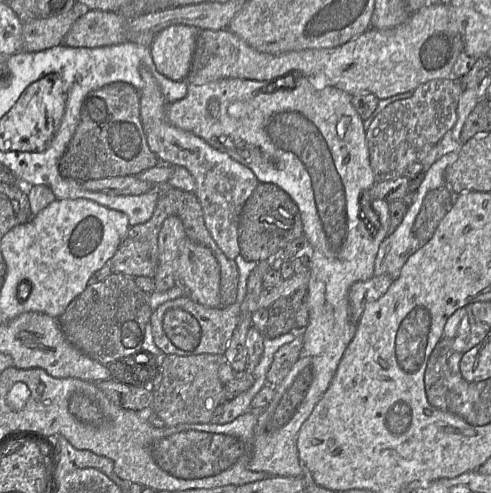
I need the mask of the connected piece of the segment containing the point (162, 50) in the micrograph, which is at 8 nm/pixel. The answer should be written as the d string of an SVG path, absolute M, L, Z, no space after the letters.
M174 25L157 34L150 51L158 72L174 81L185 80L200 32L194 26Z

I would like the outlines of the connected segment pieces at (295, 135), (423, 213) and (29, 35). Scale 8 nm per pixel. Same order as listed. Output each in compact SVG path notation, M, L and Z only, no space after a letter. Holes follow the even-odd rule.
M291 75L282 80L272 80L271 82L268 82L225 78L200 85L189 84L187 95L183 99L168 105L166 116L169 123L173 126L191 132L202 138L213 148L227 154L235 161L248 167L255 174L259 182L272 183L279 186L290 195L299 208L303 224L303 236L309 244L310 270L308 273L309 279L307 284L309 322L301 334L303 346L298 360L275 388L273 398L269 404L257 413L251 439L253 457L250 463L250 469L252 471L265 472L271 477L299 477L304 475L304 467L299 459L297 449L297 436L299 430L312 413L317 402L328 389L337 371L338 365L356 332L356 323L352 321L350 315L348 299L349 289L355 282L366 281L374 276L376 255L381 243L390 234L390 222L389 203L382 199L372 198L372 188L375 186L376 180L370 164L366 129L363 124L363 119L359 116L351 102L352 96L349 93L334 87L325 87L322 90L318 90L302 75ZM365 203L371 203L374 207L374 212L370 214L370 224L368 224L369 216L367 214L369 210L365 209L367 207Z
M448 186L432 190L425 196L414 223L414 234L421 246L432 238L439 223L451 209L455 196Z
M78 2L67 13L50 18L36 18L24 22L22 50L38 52L63 43L73 23L84 13L84 6Z

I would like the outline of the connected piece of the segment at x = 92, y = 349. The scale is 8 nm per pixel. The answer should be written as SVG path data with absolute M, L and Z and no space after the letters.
M113 273L101 282L90 283L68 305L59 317L59 323L67 339L76 348L108 366L142 350L152 314L150 296L137 286L134 277Z

